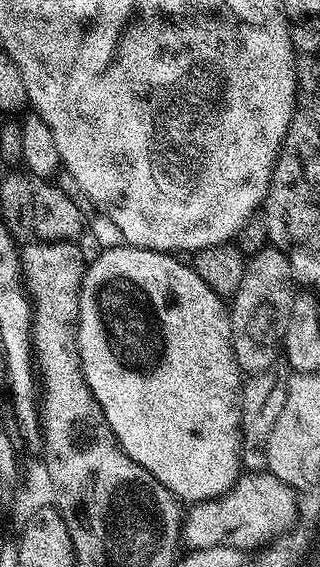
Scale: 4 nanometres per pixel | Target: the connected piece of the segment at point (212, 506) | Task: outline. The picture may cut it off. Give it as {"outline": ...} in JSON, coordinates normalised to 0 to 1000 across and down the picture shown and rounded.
{"outline":[[[772,832],[734,845],[731,854],[684,878],[656,878],[581,894],[566,914],[566,956],[588,972],[713,963],[769,972],[778,963],[819,965],[863,945],[872,935],[900,937],[938,905],[941,892],[922,882],[909,859],[841,832]]]}

